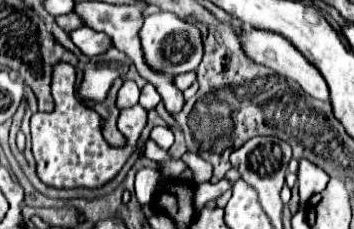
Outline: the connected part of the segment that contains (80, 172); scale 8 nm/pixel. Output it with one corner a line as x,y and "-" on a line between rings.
58,64
52,74
52,98
54,110
52,112
38,112
32,116
32,152
36,158
36,172
44,184
56,188
98,188
106,184
106,180
114,178
118,170
124,166
130,152
136,148
136,140
140,138
146,126
146,110
136,104
120,112
120,132
126,136
126,148
110,146
102,136
102,122
98,114
88,108
76,96
76,72
70,64

